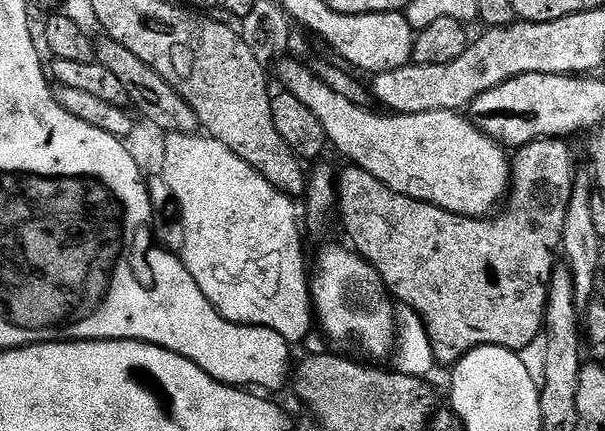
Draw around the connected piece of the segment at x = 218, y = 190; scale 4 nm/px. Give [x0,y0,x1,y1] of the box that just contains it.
[162,134,313,345]

